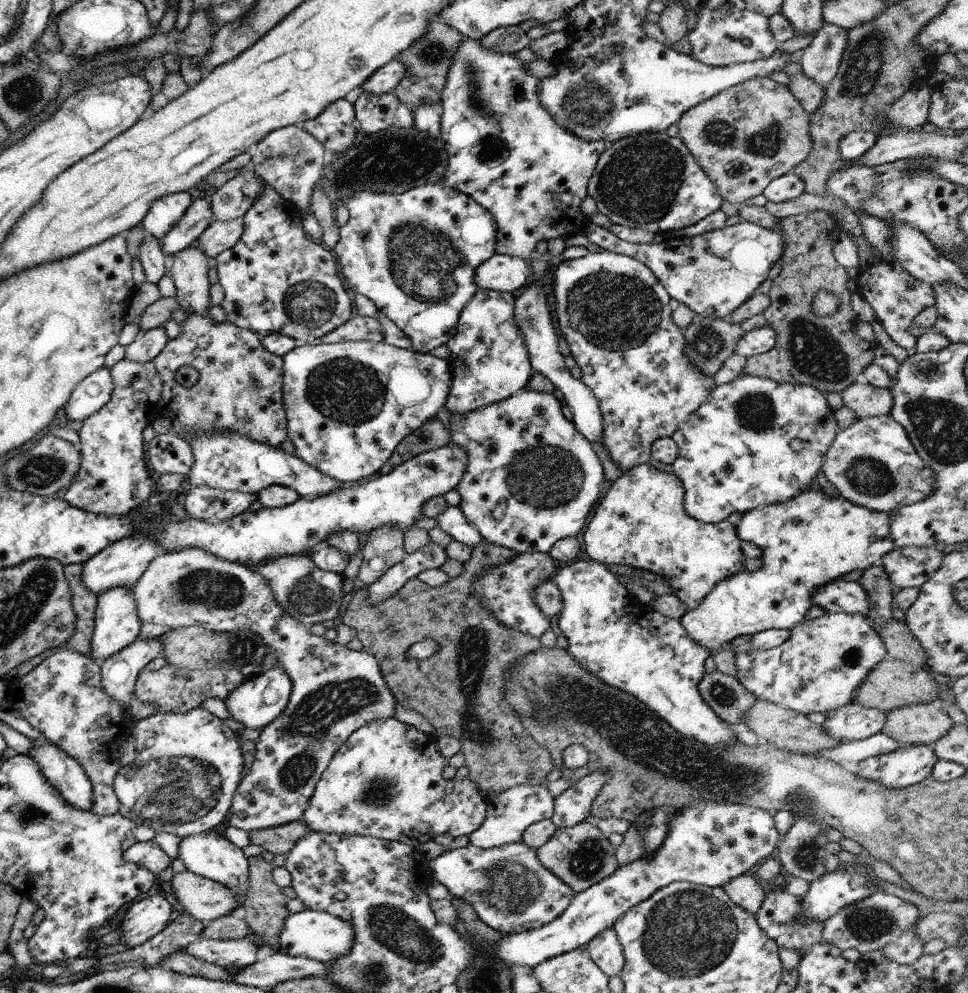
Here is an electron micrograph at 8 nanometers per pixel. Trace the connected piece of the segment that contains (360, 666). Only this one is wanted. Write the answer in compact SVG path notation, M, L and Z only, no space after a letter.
M199 548L160 553L147 564L145 572L131 586L131 596L140 625L152 623L170 629L197 625L217 633L251 630L261 638L269 652L277 652L276 665L281 666L289 676L291 693L287 705L273 722L260 730L254 742L253 762L233 794L227 824L237 830L249 834L300 820L320 775L345 740L365 724L393 717L396 701L381 677L376 659L366 652L354 652L336 641L323 641L323 636L309 633L309 627L297 622L293 616L287 616L287 612L277 606L269 582L247 566L219 560Z

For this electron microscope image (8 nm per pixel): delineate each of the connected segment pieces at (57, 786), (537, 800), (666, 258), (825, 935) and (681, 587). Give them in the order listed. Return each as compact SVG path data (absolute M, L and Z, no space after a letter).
M44 737L33 741L33 748L26 756L39 764L41 774L65 804L77 811L90 813L93 792L89 778L85 776L77 760L67 756Z
M519 785L506 789L485 803L483 823L477 830L467 836L468 843L481 850L497 848L503 844L515 844L521 841L521 834L527 826L541 820L550 820L553 812L554 798L542 785Z
M587 219L583 228L583 236L603 251L618 253L638 262L641 262L653 274L653 277L661 284L661 287L667 291L669 298L683 303L689 310L695 313L695 318L701 319L723 319L729 316L743 302L756 292L759 284L767 277L767 272L775 262L781 257L783 242L781 242L781 232L778 224L773 228L761 228L757 224L744 221L727 223L719 230L705 232L691 238L669 238L662 242L649 243L629 243L617 238L609 230L595 225L590 219Z
M879 891L871 896L865 896L863 900L857 900L855 904L841 908L835 916L825 920L821 930L821 940L839 951L855 948L862 955L864 952L883 948L889 942L895 942L911 924L918 920L918 909L913 904Z
M639 464L623 471L609 486L605 496L594 506L579 540L582 556L594 562L621 566L625 564L631 568L660 574L663 581L669 583L675 598L685 606L685 612L693 610L719 580L744 570L740 541L734 526L727 521L703 523L687 516L683 510L681 482L672 473L659 472L647 464Z

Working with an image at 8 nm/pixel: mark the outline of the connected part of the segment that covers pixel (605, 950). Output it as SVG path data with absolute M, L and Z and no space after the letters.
M613 928L599 932L587 945L582 947L589 959L607 977L619 975L624 959Z

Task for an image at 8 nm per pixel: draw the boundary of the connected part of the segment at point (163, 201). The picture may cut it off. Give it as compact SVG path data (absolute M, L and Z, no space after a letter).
M187 191L175 192L149 202L149 208L140 223L144 232L157 239L165 236L169 232L169 228L183 216L183 212L191 204L194 194L195 192Z

